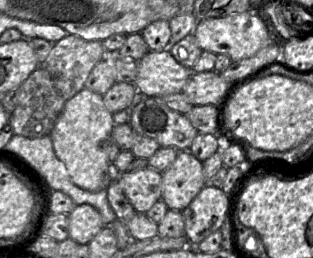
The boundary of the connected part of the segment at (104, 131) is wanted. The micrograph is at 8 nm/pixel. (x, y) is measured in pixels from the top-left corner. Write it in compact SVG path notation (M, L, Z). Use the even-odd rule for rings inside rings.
M85 88L76 93L66 101L49 134L55 155L64 164L71 181L79 188L90 192L106 189L108 182L112 178L118 177L112 175L112 165L103 150L103 143L111 140L111 133L118 117L114 117L107 110L102 96Z

